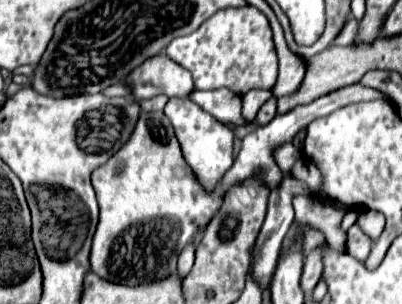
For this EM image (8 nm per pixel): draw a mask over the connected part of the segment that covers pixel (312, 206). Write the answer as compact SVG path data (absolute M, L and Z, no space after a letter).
M298 196L298 198L294 198L294 210L296 210L296 222L320 230L336 252L346 254L344 244L348 240L346 238L348 234L346 234L346 230L340 228L342 218L346 216L346 212L342 208L326 206L312 196Z

